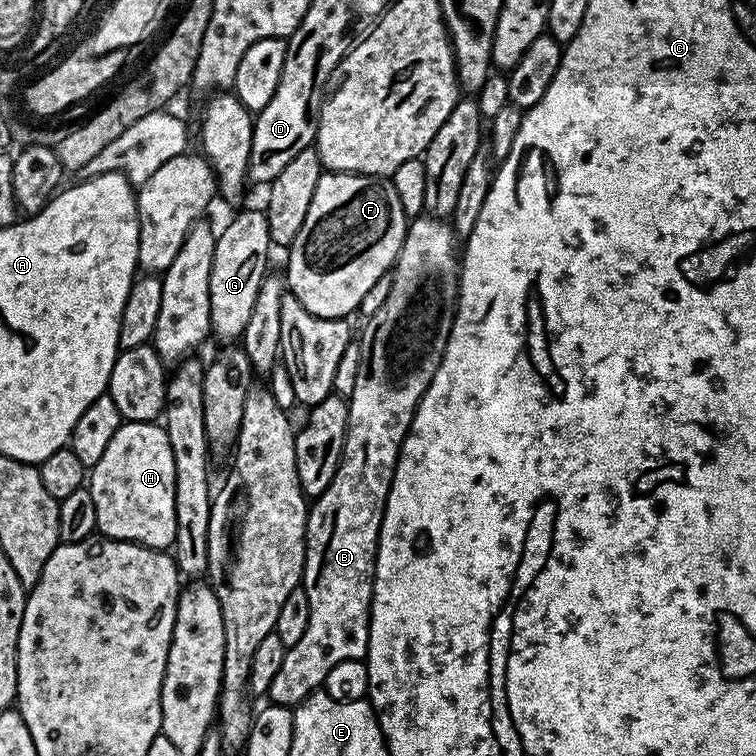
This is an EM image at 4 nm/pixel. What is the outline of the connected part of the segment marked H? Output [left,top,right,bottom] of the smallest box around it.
[86,423,176,549]

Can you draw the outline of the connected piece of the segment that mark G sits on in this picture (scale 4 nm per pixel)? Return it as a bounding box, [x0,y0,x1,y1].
[210,208,274,342]

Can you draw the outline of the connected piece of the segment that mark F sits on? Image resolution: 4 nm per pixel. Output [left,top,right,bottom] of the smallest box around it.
[286,171,409,320]

